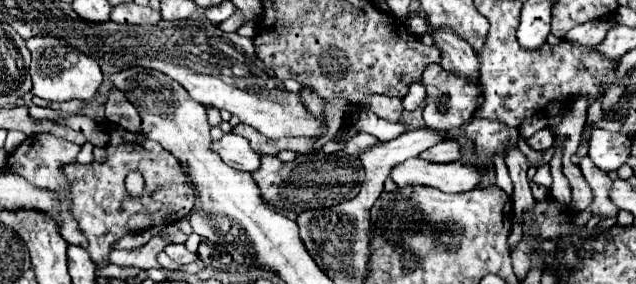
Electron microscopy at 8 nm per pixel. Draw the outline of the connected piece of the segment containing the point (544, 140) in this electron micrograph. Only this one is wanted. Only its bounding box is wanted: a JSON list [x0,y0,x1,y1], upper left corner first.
[527,129,555,153]

